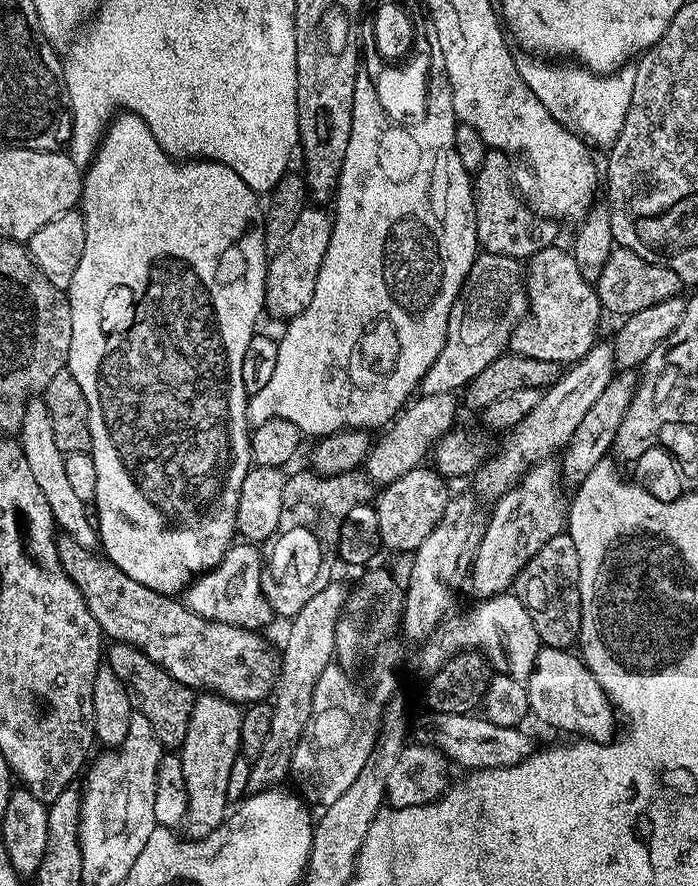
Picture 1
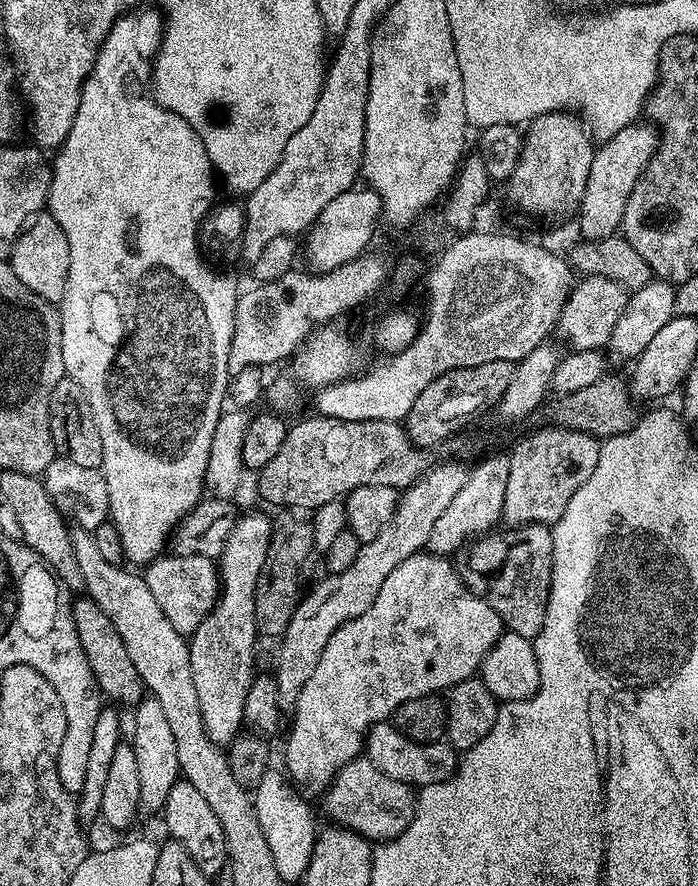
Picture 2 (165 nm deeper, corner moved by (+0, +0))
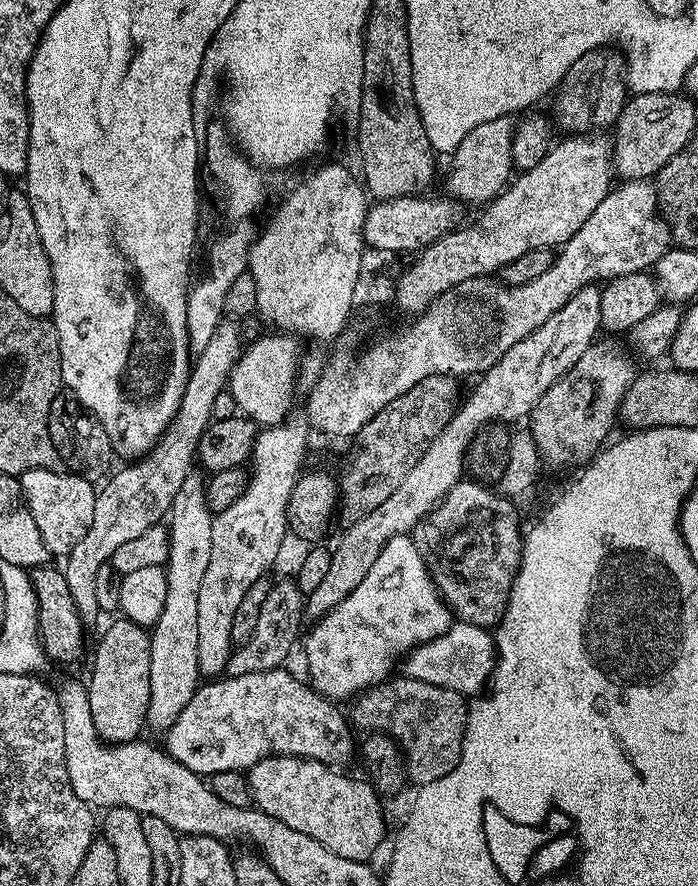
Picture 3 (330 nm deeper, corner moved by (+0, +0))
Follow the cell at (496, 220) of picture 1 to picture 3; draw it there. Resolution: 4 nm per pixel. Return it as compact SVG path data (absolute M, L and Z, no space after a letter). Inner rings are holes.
M601 46L582 54L561 78L556 96L554 120L568 134L584 134L591 124L613 125L626 103L626 60L615 47Z

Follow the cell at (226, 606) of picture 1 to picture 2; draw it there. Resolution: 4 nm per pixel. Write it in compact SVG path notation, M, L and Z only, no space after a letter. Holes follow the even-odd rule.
M166 554L157 557L145 567L144 581L150 586L150 592L162 607L162 612L169 618L183 636L196 632L205 620L206 614L216 605L219 596L219 567L215 559L202 555Z

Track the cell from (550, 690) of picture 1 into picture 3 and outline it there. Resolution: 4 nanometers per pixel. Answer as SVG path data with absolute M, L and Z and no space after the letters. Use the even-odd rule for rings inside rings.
M453 623L452 627L438 638L411 649L403 657L403 675L409 680L421 680L439 688L448 688L452 692L479 693L489 683L490 673L494 667L494 638L489 629L487 632L486 629L479 628L479 623L463 623Z

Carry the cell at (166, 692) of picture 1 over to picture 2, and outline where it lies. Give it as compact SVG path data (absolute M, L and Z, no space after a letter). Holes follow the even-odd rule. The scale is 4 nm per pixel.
M76 598L72 601L72 617L78 630L78 642L82 642L82 650L86 654L86 662L90 662L90 670L94 670L96 684L105 697L108 696L117 705L135 706L145 699L146 689L140 676L134 670L134 662L130 662L130 654L126 654L126 646L122 638L118 638L118 630L102 614L102 610L93 600Z

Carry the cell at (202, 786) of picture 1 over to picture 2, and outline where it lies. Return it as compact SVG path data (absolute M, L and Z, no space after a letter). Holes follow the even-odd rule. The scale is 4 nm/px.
M250 514L235 521L218 557L220 590L216 605L190 636L190 670L194 674L202 722L206 722L209 738L221 746L231 744L244 724L246 694L252 685L252 667L256 664L256 587L273 531L273 521L262 514Z

